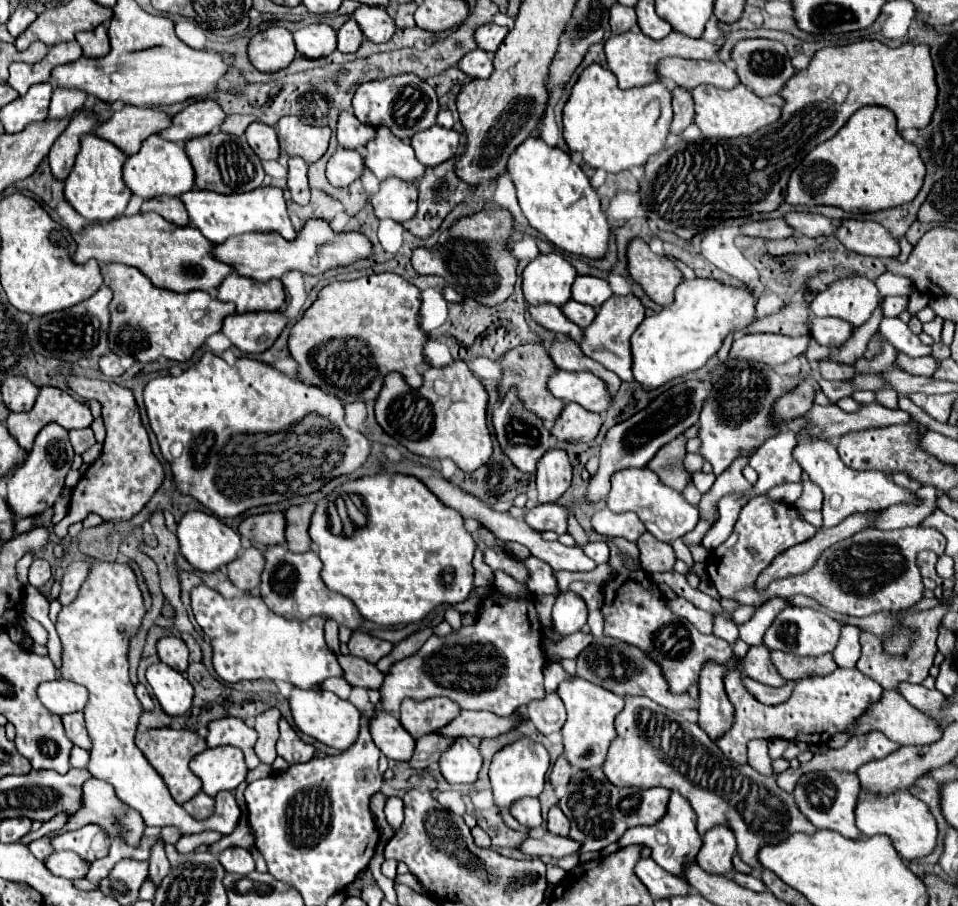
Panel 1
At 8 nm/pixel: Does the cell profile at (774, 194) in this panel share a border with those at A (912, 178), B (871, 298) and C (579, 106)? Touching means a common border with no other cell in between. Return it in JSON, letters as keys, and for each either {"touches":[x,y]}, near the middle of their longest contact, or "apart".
{"A":{"touches":[835,134]},"B":"apart","C":{"touches":[656,154]}}

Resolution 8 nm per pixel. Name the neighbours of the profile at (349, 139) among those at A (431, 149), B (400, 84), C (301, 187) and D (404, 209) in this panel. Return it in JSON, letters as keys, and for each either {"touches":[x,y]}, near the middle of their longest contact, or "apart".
{"A":"apart","B":{"touches":[361,121]},"C":"apart","D":"apart"}

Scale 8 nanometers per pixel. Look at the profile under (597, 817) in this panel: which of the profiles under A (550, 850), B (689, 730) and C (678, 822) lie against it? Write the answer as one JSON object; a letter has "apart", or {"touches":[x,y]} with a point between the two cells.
{"A":{"touches":[571,853]},"B":{"touches":[631,787]},"C":{"touches":[648,825]}}

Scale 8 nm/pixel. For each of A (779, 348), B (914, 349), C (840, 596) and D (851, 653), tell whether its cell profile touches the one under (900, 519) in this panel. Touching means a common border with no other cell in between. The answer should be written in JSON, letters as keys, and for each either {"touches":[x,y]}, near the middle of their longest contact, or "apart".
{"A":"apart","B":"apart","C":{"touches":[896,528]},"D":"apart"}

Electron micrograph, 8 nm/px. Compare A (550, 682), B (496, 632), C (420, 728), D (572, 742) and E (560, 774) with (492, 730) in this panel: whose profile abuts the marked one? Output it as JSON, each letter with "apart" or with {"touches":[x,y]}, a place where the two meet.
{"A":"apart","B":{"touches":[490,712]},"C":{"touches":[448,722]},"D":"apart","E":"apart"}

